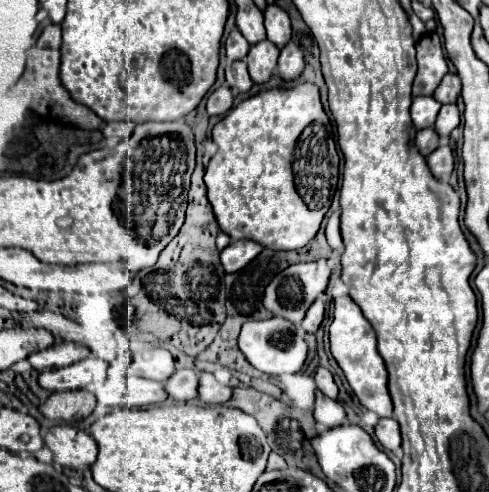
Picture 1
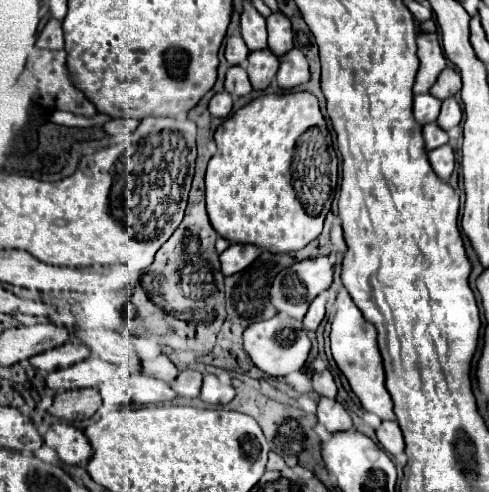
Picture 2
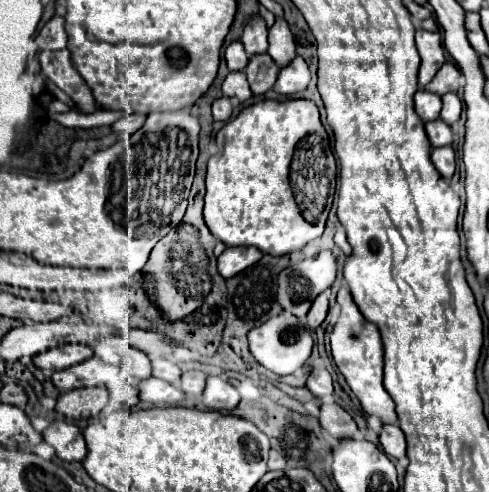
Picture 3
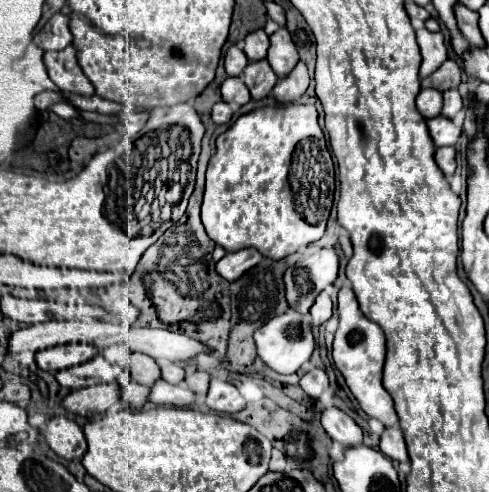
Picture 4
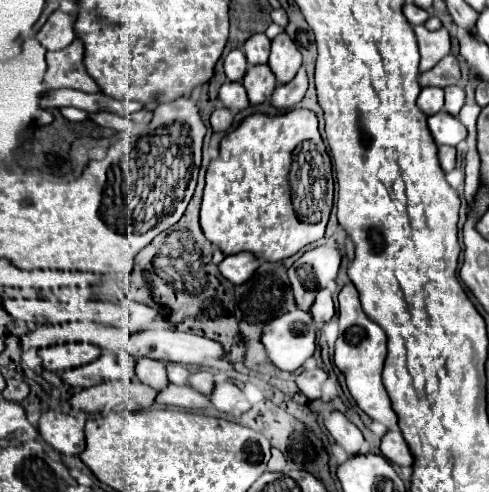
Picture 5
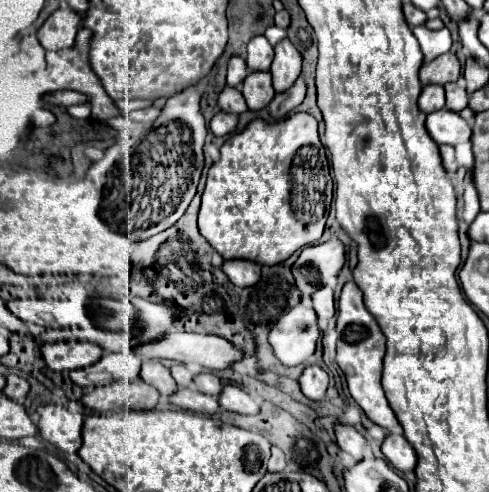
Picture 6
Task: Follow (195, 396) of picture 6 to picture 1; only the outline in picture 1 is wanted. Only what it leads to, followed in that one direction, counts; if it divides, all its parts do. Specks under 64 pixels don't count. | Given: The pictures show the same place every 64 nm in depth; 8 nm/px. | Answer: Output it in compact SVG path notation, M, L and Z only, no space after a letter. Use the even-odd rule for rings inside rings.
M128 376L126 388L122 392L122 404L124 406L148 406L158 404L168 398L168 392L164 390L162 382L140 378L140 376Z

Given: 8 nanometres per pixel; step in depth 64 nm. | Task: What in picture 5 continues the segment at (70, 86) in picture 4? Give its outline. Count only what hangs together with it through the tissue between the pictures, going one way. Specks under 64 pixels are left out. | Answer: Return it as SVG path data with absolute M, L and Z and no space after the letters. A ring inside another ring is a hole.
M76 38L68 48L58 52L46 52L48 70L44 74L44 88L74 88L82 92L100 92L94 78L84 66L84 44Z

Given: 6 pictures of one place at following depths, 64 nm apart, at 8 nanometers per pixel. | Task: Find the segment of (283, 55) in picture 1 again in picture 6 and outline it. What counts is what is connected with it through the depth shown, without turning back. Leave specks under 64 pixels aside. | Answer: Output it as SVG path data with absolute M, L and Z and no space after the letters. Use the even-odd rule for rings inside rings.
M300 78L288 92L274 96L274 100L268 106L270 116L274 120L282 120L286 114L290 114L304 100L304 94L306 94L306 84L304 84L304 78Z

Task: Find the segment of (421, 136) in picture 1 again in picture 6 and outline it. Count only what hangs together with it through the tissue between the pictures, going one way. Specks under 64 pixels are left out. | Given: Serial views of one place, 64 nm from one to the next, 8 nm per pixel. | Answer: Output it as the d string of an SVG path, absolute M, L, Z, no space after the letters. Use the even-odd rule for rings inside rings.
M448 108L428 114L426 130L436 144L450 144L450 146L468 142L472 134L470 124L458 112L450 112Z

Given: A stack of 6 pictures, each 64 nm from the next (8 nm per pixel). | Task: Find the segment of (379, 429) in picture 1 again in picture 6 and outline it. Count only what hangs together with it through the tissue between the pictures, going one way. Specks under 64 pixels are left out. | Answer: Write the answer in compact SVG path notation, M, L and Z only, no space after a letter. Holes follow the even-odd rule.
M388 434L382 444L382 454L400 472L412 472L416 468L416 452L404 436Z

